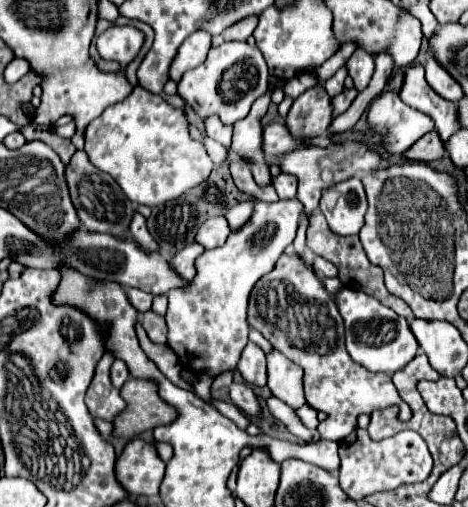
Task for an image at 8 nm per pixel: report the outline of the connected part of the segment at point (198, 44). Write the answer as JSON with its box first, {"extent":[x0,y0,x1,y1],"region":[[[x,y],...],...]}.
{"extent":[169,31,211,83],"region":[[[197,31],[195,35],[187,37],[183,41],[183,47],[179,47],[179,55],[175,55],[175,63],[171,63],[169,73],[171,79],[177,83],[185,71],[201,65],[207,57],[209,47],[211,47],[211,35],[205,31]]]}

